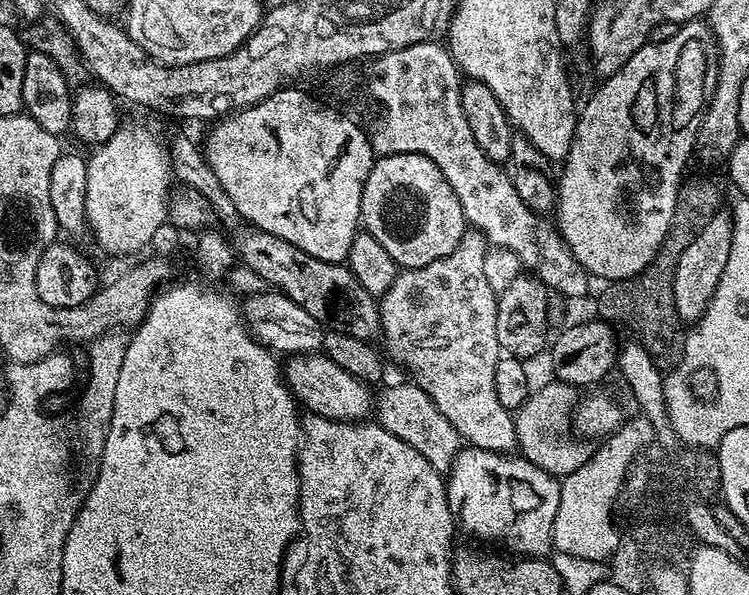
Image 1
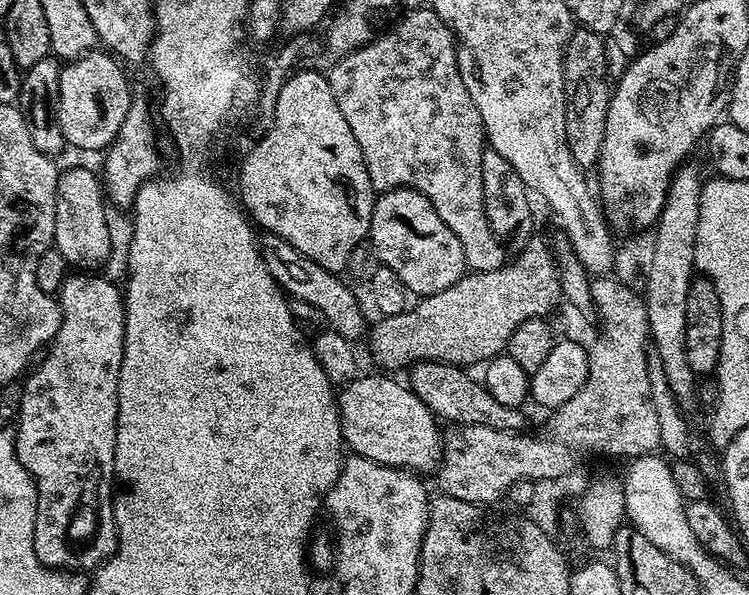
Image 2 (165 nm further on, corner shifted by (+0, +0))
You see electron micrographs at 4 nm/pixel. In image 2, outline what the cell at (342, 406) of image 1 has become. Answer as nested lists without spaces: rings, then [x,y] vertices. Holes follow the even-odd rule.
[[[388,374],[357,375],[338,392],[340,425],[345,445],[355,455],[370,458],[391,468],[406,468],[425,474],[442,460],[442,431],[438,420],[412,392],[407,383],[399,384]]]

